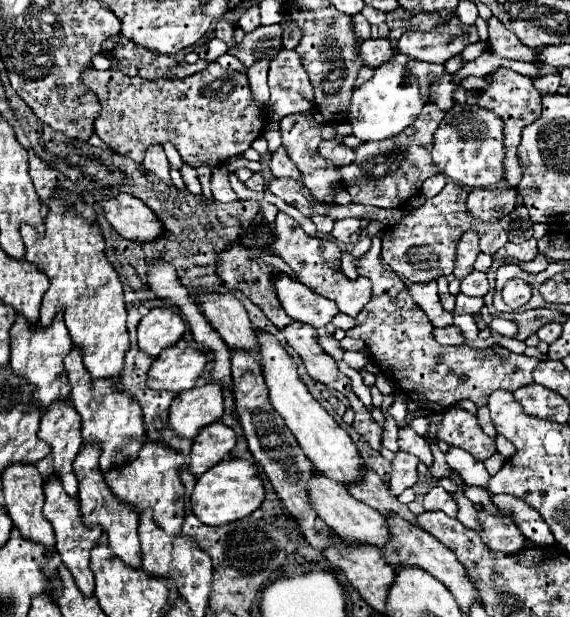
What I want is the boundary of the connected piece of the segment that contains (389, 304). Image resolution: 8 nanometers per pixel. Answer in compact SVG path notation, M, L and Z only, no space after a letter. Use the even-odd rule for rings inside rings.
M371 238L371 248L361 258L357 270L365 270L363 274L373 284L373 296L355 318L359 324L349 330L347 336L363 338L369 358L379 370L425 410L445 412L461 400L475 400L477 406L485 406L491 392L515 392L533 382L531 372L539 364L537 358L513 354L499 344L473 350L469 346L441 346L435 342L433 324L427 320L427 314L411 300L403 280L393 270L383 268L381 238Z

